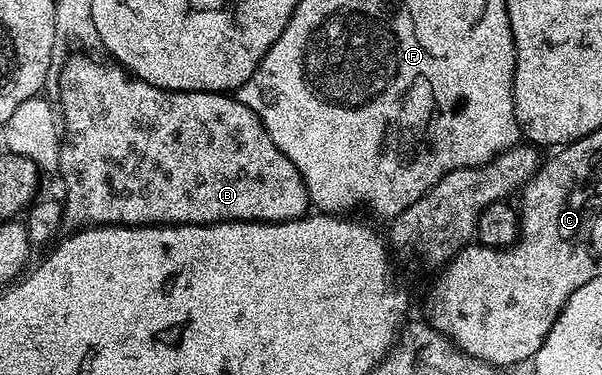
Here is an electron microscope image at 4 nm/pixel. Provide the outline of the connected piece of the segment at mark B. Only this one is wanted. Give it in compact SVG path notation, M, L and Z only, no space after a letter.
M74 52L74 57L66 59L66 65L61 69L61 107L59 105L59 121L63 126L63 136L61 138L61 169L60 180L65 180L64 204L64 228L69 231L76 231L82 227L92 227L95 225L214 225L220 221L294 221L296 217L306 216L311 202L309 192L305 190L305 180L301 177L301 172L273 145L273 141L267 135L265 125L251 112L243 102L238 101L236 96L226 95L224 93L179 93L175 89L160 89L151 83L141 81L134 77L132 73L121 68L116 63L104 65L101 61L96 61L93 57L84 57L84 52Z

